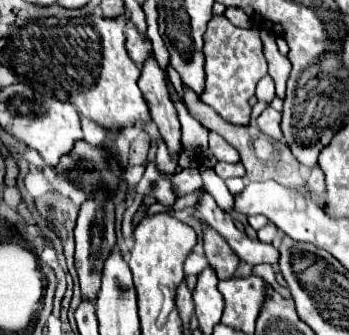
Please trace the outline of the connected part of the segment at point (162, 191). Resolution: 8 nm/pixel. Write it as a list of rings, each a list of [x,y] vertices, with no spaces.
[[[148,164],[146,166],[146,172],[138,184],[138,190],[136,194],[142,198],[142,196],[156,196],[160,204],[166,204],[166,206],[172,206],[176,196],[172,192],[172,182],[170,178],[164,178],[158,170],[156,170],[156,164]]]

